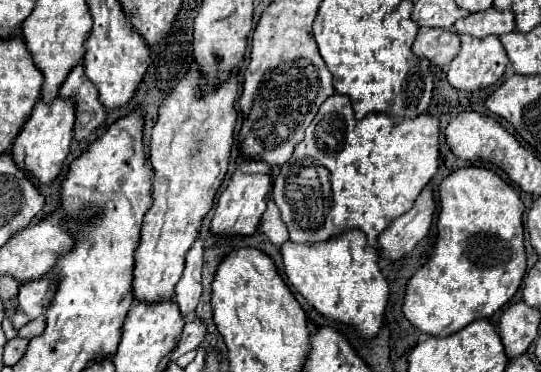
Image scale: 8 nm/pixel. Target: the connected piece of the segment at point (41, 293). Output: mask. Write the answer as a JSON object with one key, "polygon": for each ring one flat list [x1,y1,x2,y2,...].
{"polygon":[[43,278,39,282,29,282,19,288,19,296,17,296,19,310,25,312,31,320,43,314,43,302,45,302,51,282,53,282,51,278]]}

